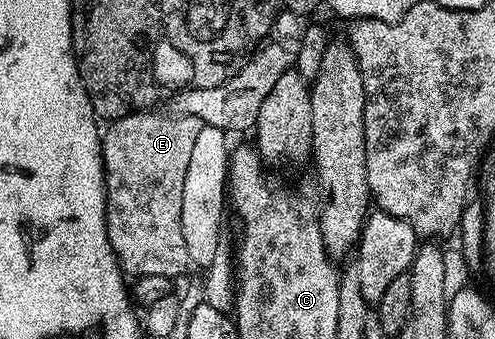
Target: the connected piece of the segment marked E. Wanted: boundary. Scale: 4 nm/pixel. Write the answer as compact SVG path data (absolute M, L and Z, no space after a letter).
M136 112L127 114L123 118L116 118L110 123L111 126L102 131L101 141L103 143L103 179L107 189L107 235L109 244L117 256L124 275L141 278L143 276L162 275L178 279L179 274L183 274L189 267L189 259L185 252L185 239L181 236L181 192L185 188L185 172L189 172L189 156L193 152L193 143L197 140L198 134L203 127L203 121L197 116L188 114L151 114L155 112Z

